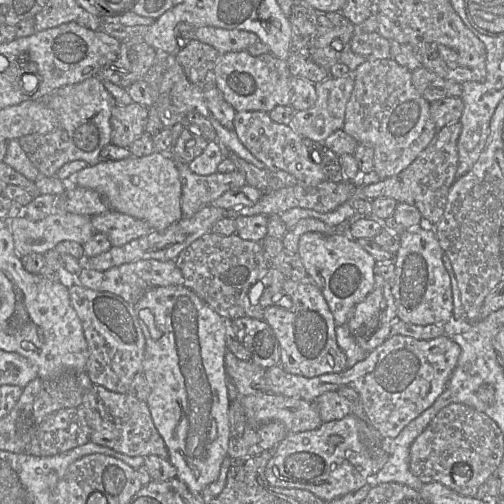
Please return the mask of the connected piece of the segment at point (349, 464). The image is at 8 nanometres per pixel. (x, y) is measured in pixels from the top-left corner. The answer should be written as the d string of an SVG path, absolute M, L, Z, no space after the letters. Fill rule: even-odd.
M348 414L341 420L323 422L320 427L289 433L272 451L265 477L269 484L283 488L298 488L312 492L324 502L330 502L357 491L368 477L382 468L359 438L358 421Z

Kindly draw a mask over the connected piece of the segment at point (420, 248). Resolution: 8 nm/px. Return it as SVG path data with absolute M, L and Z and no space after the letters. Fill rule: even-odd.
M420 226L400 234L400 246L394 256L395 281L391 285L399 320L415 325L443 325L453 314L449 275L443 265L443 250L434 229Z

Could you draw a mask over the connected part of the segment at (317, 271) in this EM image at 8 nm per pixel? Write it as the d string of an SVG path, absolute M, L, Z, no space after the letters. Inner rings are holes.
M306 232L299 239L297 254L311 281L322 291L336 326L347 324L355 306L364 300L374 287L374 258L347 233L324 235Z

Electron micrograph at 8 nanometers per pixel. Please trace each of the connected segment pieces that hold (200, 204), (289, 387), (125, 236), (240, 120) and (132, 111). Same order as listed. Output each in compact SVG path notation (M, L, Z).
M176 162L181 182L182 217L189 218L229 190L246 184L243 173L238 170L229 173L215 172L211 175L193 173L188 164Z
M391 335L364 360L340 373L307 378L290 374L280 365L267 368L266 392L314 401L326 392L337 392L343 386L352 387L359 394L371 425L382 438L395 438L441 395L457 366L460 353L460 346L447 335L430 340Z
M112 210L92 216L91 223L95 233L105 234L112 247L122 246L153 231L145 221Z
M264 111L236 112L234 131L241 143L270 171L286 171L307 186L315 186L325 181L321 165L311 159L302 136L297 134L290 124L285 125L273 121L268 113Z
M138 103L115 106L110 117L111 143L129 148L145 132L148 113L149 109Z

